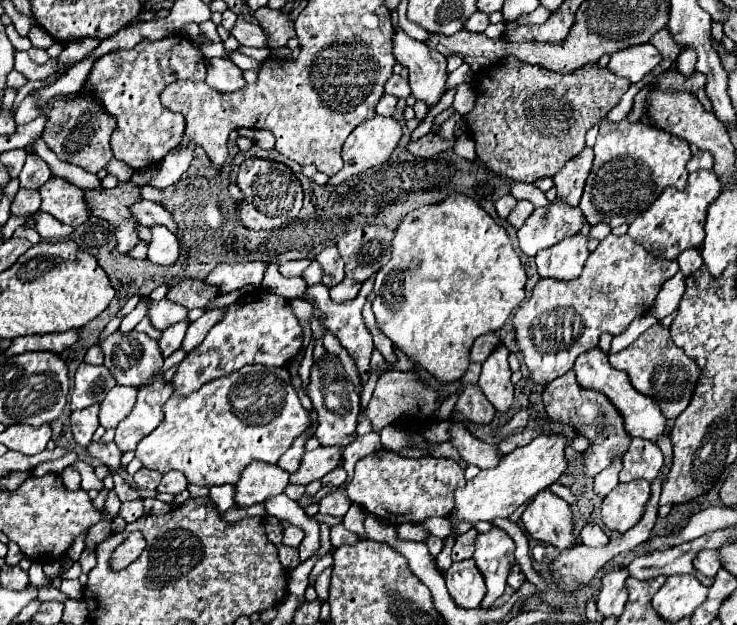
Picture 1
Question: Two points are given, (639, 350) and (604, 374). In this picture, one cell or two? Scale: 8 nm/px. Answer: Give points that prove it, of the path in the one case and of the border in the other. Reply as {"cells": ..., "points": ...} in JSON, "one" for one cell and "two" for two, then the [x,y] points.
{"cells":"two","points":[[607,354],[610,365],[614,369],[626,371],[634,389],[657,402],[662,415],[665,415],[667,419]]}

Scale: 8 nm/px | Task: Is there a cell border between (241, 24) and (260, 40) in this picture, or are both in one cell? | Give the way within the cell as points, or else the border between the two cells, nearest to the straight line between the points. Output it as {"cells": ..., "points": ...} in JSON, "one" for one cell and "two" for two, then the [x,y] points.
{"cells":"one","points":[[254,30]]}

